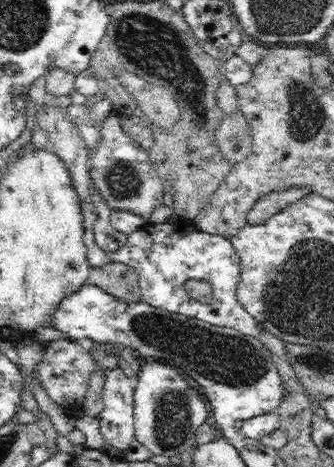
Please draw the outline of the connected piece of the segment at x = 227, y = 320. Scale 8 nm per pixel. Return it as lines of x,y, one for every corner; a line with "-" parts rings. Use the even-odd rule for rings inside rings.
178,219
175,223
169,223
168,220
164,224
147,222
129,234
127,243
115,253
103,251
94,240
93,230
88,227
84,232
84,244
88,249
87,259
91,267
121,262
133,268
140,282
142,302
218,327
231,327
259,339
263,326
239,305
237,299
241,264
230,238
201,232
192,221
-
191,279
208,280
213,292
211,303
202,304
188,296
185,284

